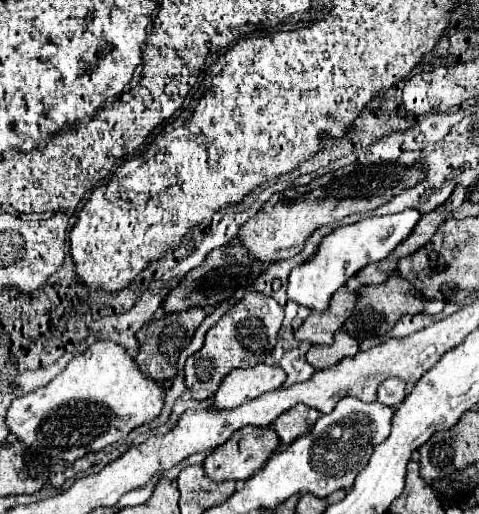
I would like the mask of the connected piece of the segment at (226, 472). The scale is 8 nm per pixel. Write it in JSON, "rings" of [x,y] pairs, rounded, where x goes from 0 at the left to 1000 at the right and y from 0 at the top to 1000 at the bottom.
{"rings":[[[503,833],[503,840],[491,840],[470,864],[461,864],[461,872],[449,872],[432,887],[424,911],[432,914],[432,926],[453,938],[516,934],[553,907],[553,899],[582,872],[582,864],[587,856],[570,833]]]}

